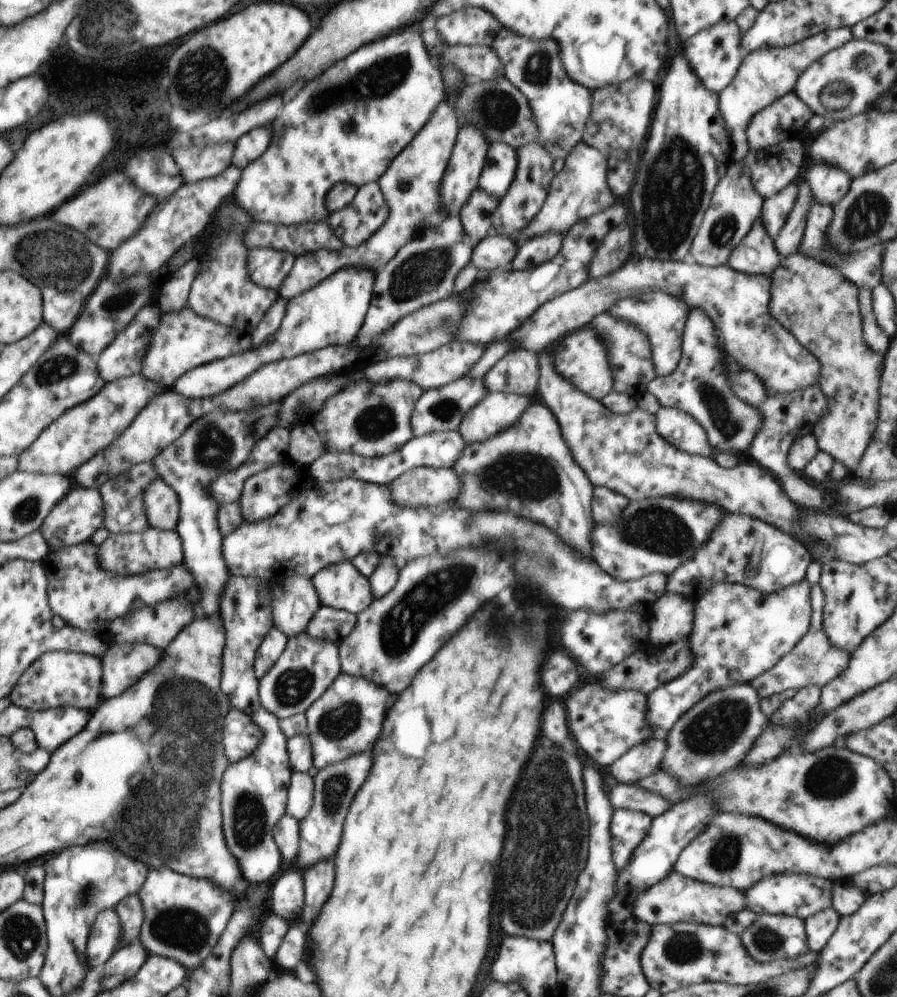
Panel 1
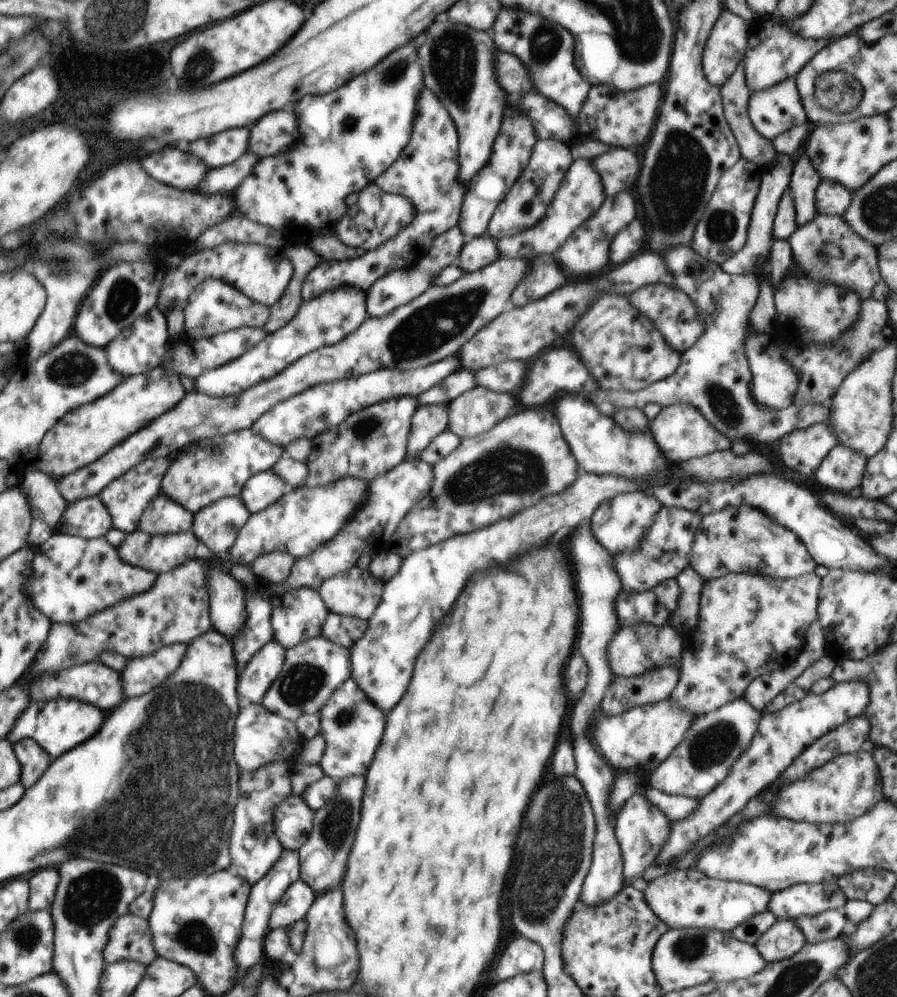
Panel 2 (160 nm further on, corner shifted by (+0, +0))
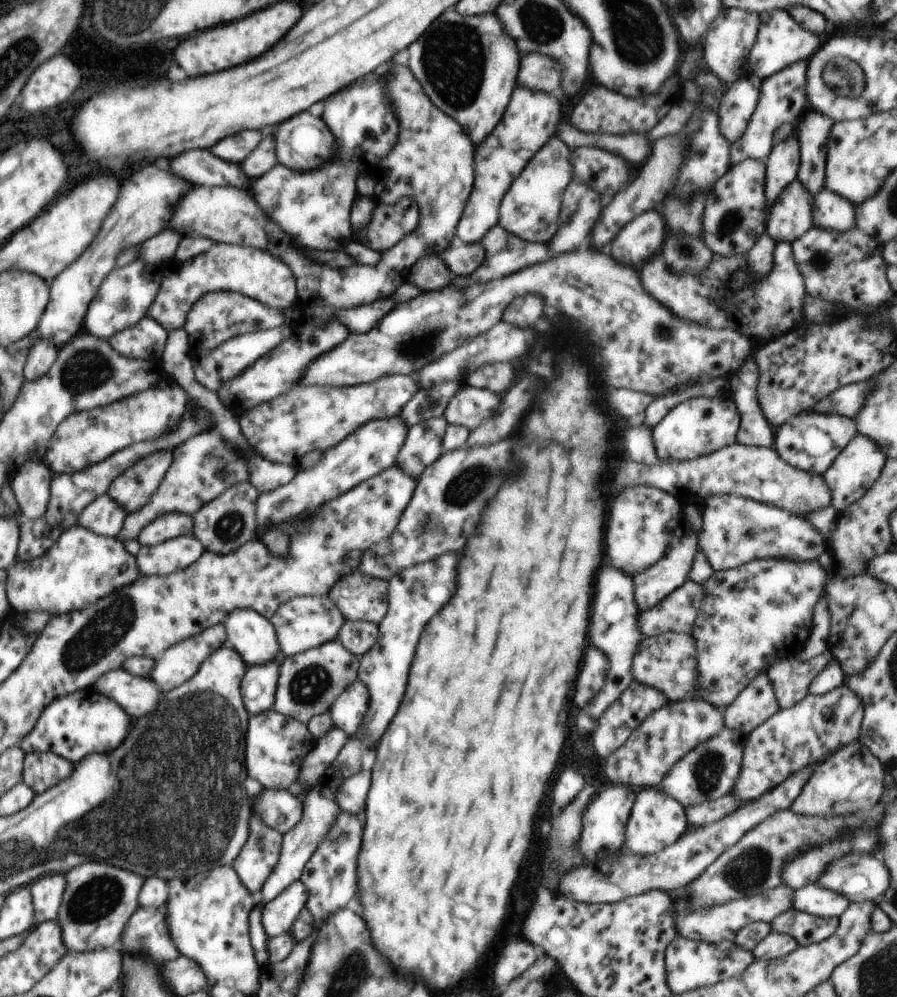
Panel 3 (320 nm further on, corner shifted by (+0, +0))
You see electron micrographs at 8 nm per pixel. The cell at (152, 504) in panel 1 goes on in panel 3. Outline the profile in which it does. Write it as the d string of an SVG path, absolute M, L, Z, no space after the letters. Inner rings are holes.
M170 512L160 514L142 526L137 541L141 546L156 546L178 536L193 535L193 516Z

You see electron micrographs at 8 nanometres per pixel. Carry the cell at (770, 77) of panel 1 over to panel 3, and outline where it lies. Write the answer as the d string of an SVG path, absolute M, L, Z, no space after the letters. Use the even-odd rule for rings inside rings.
M772 10L768 14L760 14L759 18L762 22L758 28L756 42L748 56L748 66L752 74L756 74L756 77L760 76L762 80L794 62L802 62L804 58L810 58L820 48L820 38L812 32L806 32L802 26L798 26L786 10Z

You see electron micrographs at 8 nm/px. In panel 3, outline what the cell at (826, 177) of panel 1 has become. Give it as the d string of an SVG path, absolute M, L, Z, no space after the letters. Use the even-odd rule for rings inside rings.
M824 188L814 198L812 210L813 225L846 232L854 227L855 206L836 192Z

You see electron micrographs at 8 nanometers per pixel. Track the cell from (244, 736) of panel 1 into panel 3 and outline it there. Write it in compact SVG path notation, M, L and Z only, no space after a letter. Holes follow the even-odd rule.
M274 710L262 712L249 716L248 725L246 726L246 760L245 766L250 778L258 781L265 789L288 789L292 782L298 779L301 765L303 764L306 754L309 754L315 746L316 739L309 734L307 724L303 724L294 718L283 716Z

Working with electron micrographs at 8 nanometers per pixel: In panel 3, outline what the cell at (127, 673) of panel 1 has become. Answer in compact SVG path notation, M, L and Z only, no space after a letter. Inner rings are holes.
M217 623L201 634L169 647L160 658L154 660L150 676L162 692L173 690L188 682L202 662L225 643L226 630L222 623Z

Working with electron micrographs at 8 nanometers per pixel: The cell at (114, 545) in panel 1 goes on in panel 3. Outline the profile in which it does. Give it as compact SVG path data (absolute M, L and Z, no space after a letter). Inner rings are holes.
M185 535L156 546L140 546L135 558L141 575L169 576L194 564L204 552L193 535Z

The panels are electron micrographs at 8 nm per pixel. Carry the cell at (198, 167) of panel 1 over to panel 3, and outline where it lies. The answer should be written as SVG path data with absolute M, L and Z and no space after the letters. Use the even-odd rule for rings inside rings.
M242 130L242 132L236 134L236 136L228 136L228 138L220 140L220 142L212 148L212 154L220 156L222 160L240 164L240 162L258 146L260 140L262 140L260 130Z

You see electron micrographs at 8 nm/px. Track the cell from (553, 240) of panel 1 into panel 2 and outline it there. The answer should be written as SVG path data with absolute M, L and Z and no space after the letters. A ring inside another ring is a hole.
M540 256L534 260L532 272L514 289L510 302L516 308L522 308L534 300L544 298L552 290L564 286L564 282L566 282L566 278L558 270L554 258L552 256Z

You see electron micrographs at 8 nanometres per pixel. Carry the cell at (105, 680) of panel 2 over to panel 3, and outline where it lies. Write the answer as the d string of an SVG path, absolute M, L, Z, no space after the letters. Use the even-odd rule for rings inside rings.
M122 668L100 676L96 688L98 692L116 700L134 718L150 714L162 700L158 686L150 678L132 676Z

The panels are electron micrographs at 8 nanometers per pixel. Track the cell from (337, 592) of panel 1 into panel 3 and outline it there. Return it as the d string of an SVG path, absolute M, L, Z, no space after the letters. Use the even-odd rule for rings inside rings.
M355 570L343 575L327 595L345 620L369 621L378 625L388 612L387 587L388 581Z

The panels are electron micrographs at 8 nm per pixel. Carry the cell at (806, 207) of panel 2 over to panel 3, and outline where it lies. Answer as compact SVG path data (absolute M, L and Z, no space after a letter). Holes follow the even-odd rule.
M810 110L804 114L798 128L802 156L797 179L812 196L825 188L826 140L834 124L832 118L820 114L818 110Z

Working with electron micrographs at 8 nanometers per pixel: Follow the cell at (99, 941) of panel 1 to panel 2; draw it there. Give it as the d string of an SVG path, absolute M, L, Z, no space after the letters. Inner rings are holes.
M128 912L116 919L103 952L106 964L132 960L146 967L158 957L147 917Z

